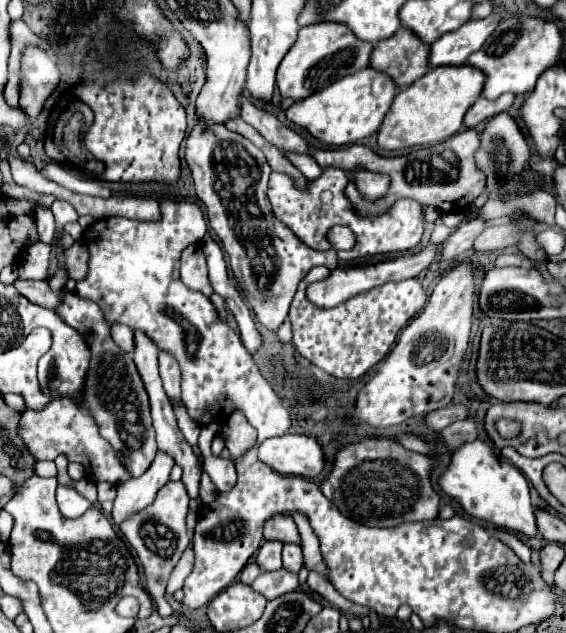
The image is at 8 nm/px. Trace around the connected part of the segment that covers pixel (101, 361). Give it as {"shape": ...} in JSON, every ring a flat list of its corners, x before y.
{"shape":[[70,292,62,298,62,304,56,308,56,312,66,324,76,328,80,334,88,330,92,332,90,338,86,340,92,352,92,362,86,378,82,406,92,412,92,418,100,426,100,434,114,446,118,458,122,458,126,470,130,470,130,476,132,478,142,476,150,468,150,462,154,460,154,454,158,452,158,448,156,448,152,420,150,420,148,396,132,358,112,342,108,324,104,322,102,312,94,302,84,300,78,294]]}

